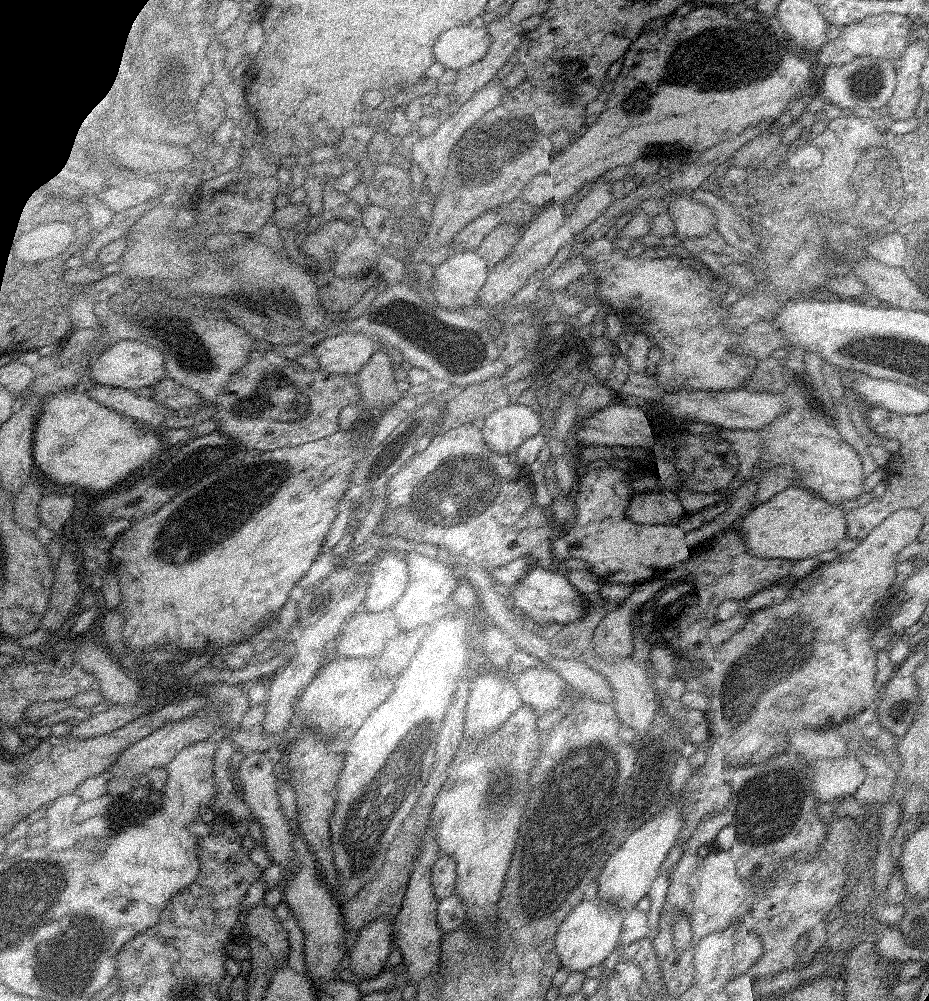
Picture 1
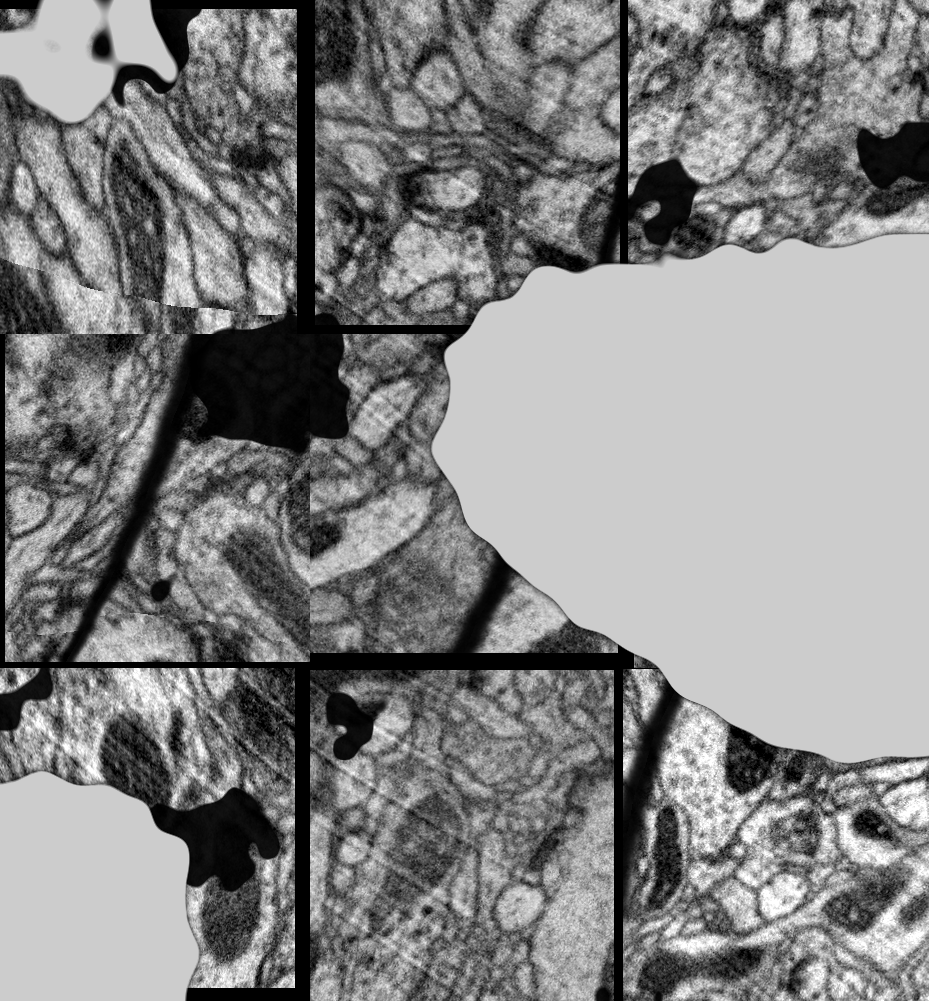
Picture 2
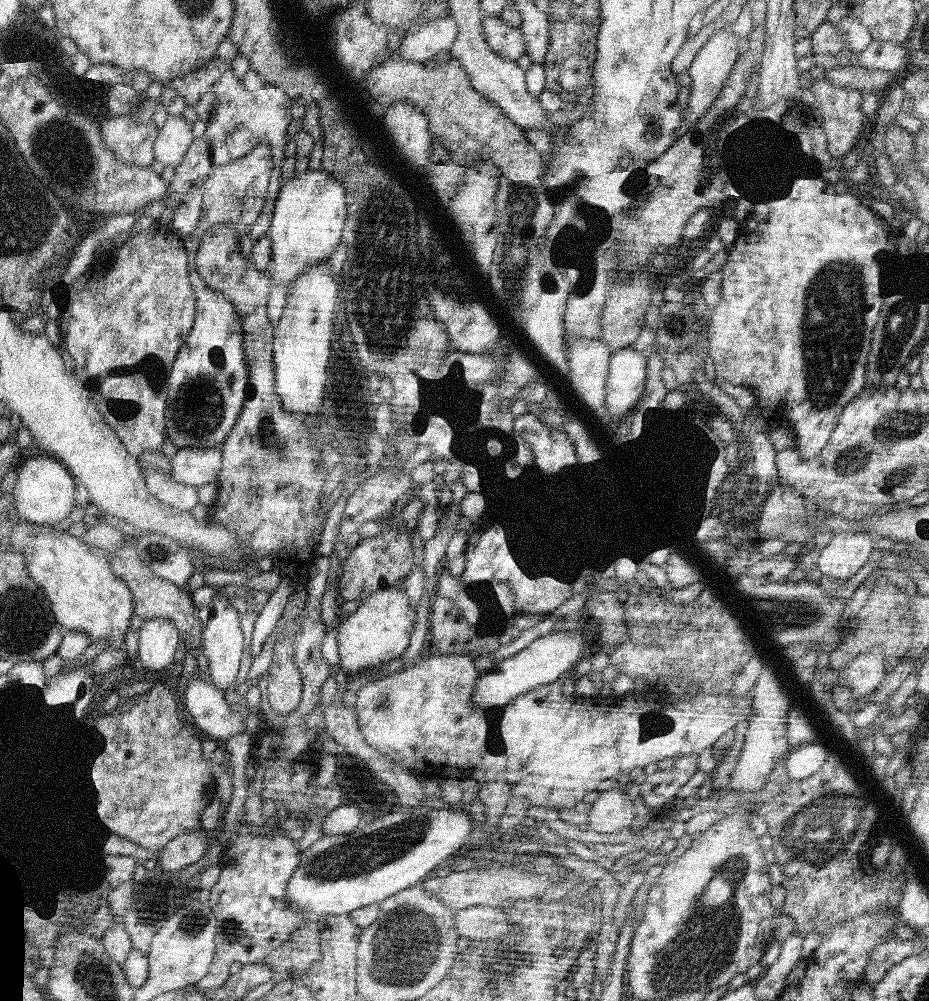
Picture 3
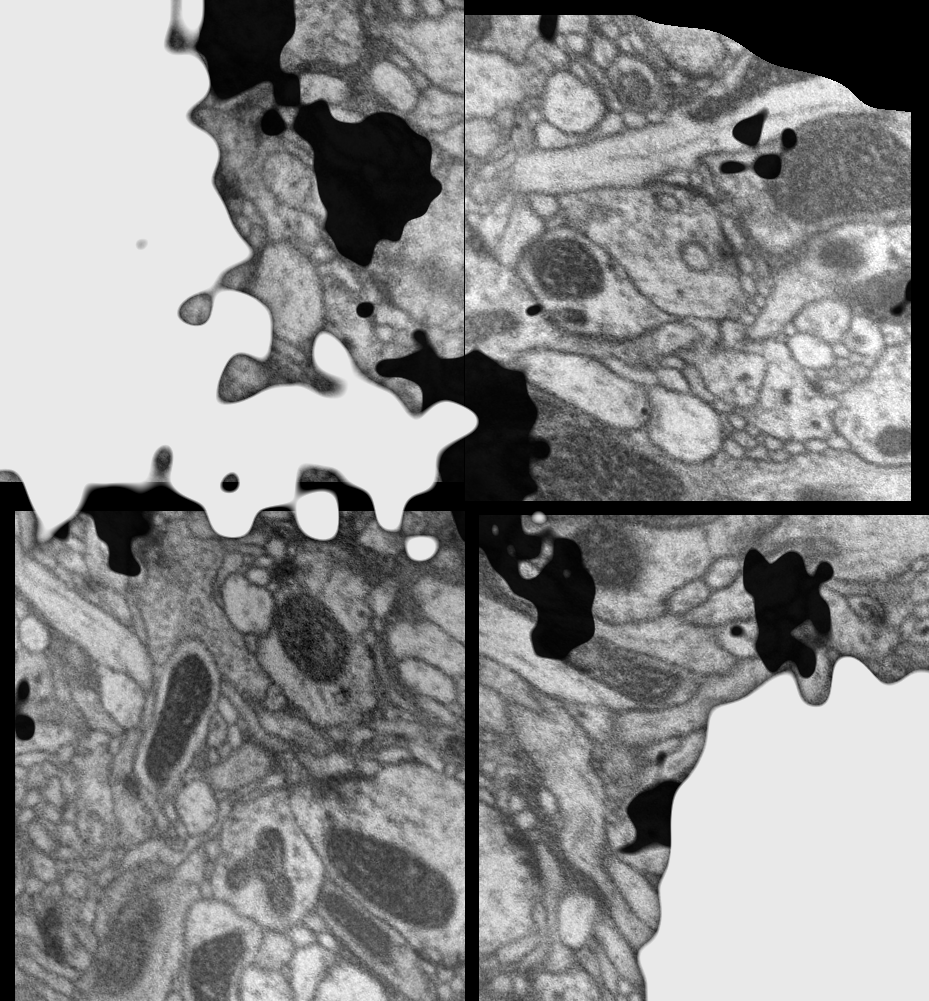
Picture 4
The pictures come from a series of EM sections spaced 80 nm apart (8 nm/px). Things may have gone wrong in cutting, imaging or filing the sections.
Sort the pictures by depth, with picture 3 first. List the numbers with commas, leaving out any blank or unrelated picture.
3, 4, 1, 2

